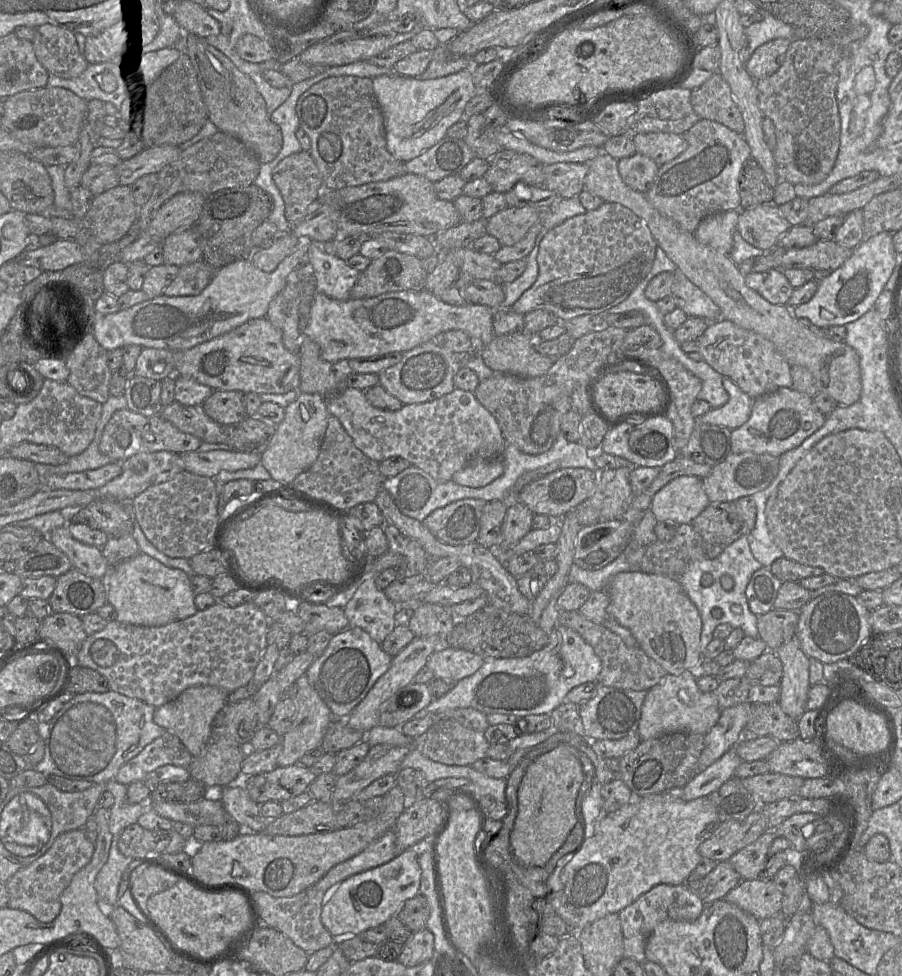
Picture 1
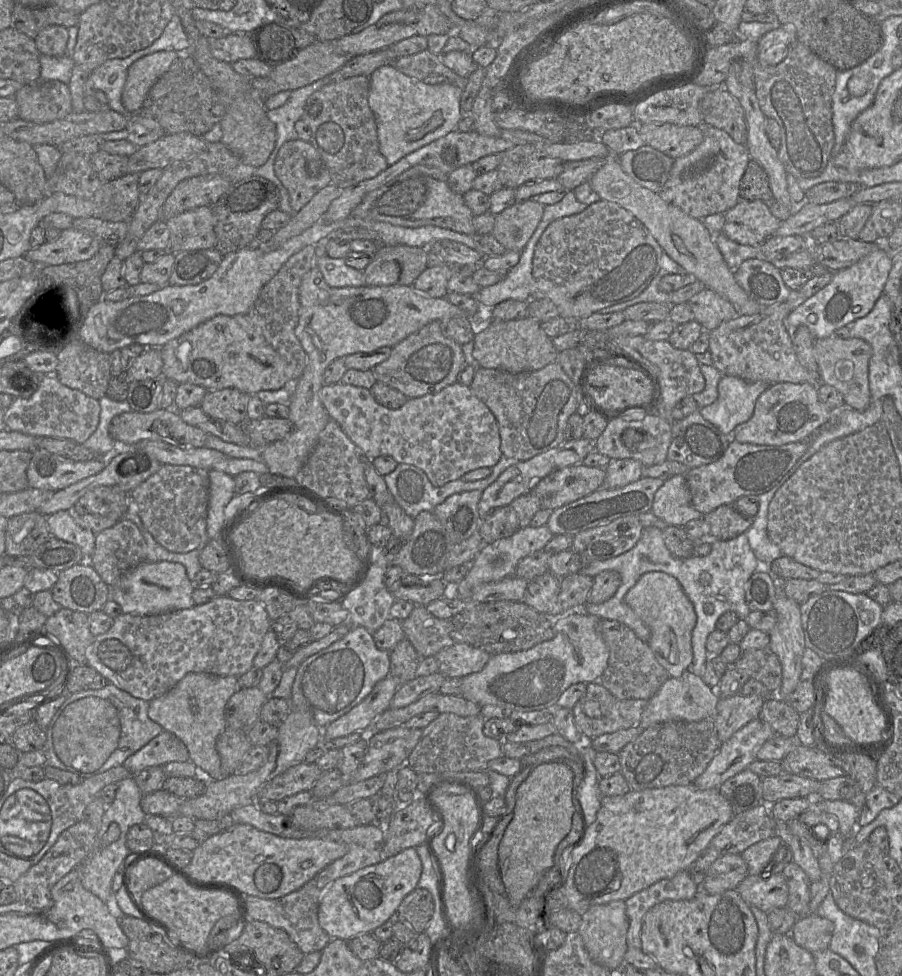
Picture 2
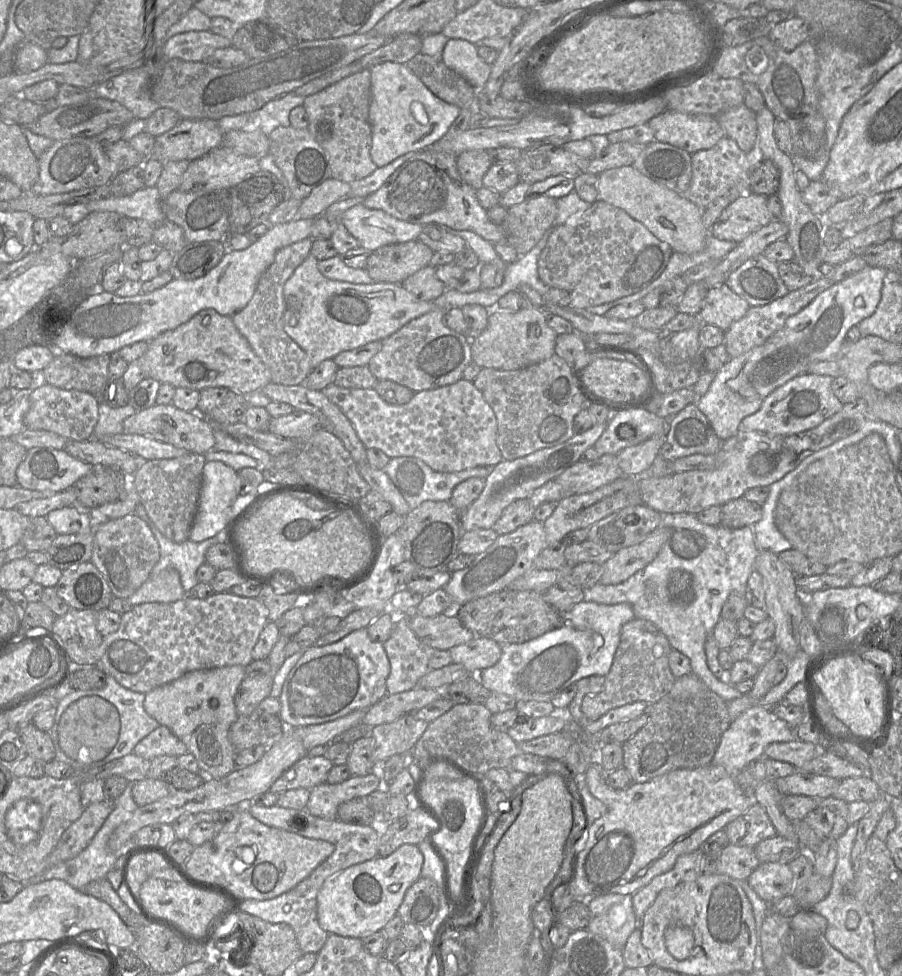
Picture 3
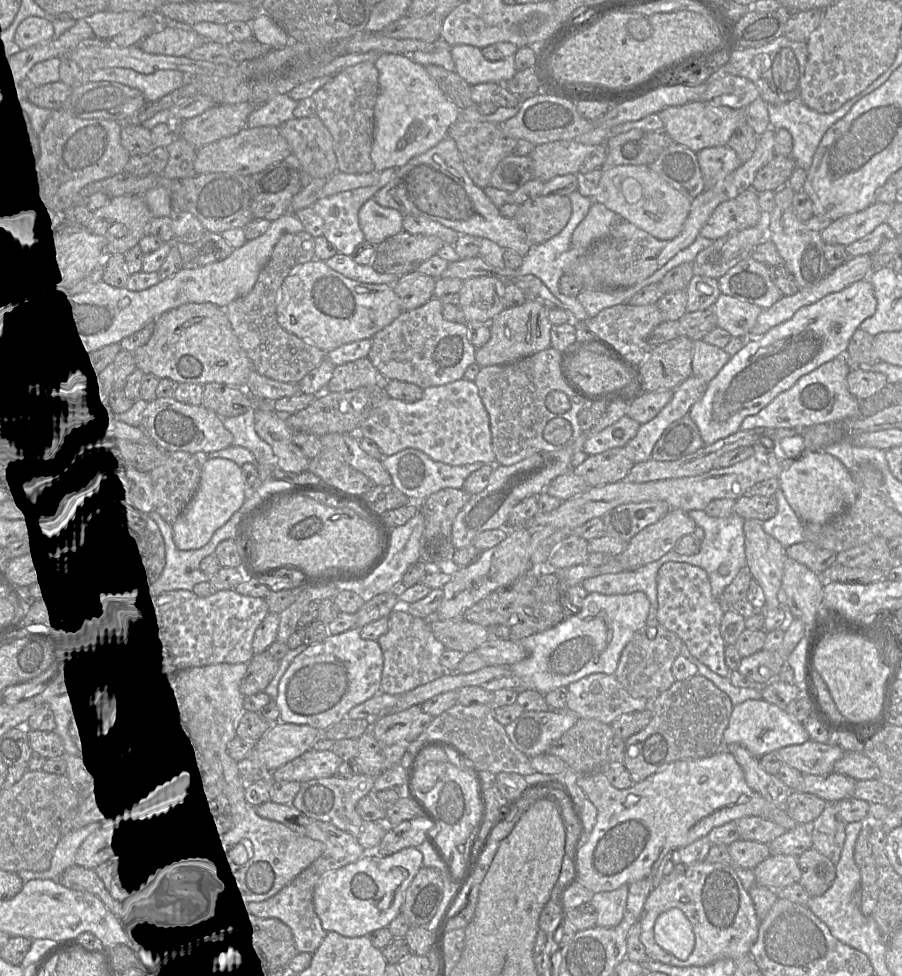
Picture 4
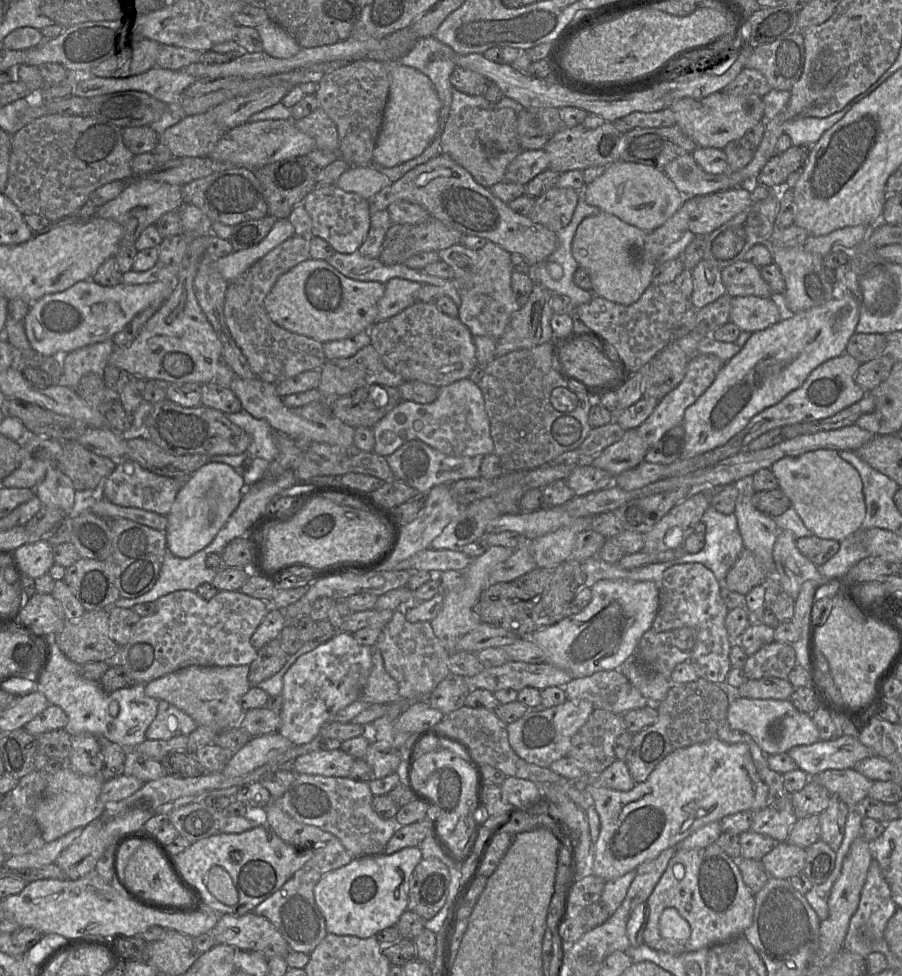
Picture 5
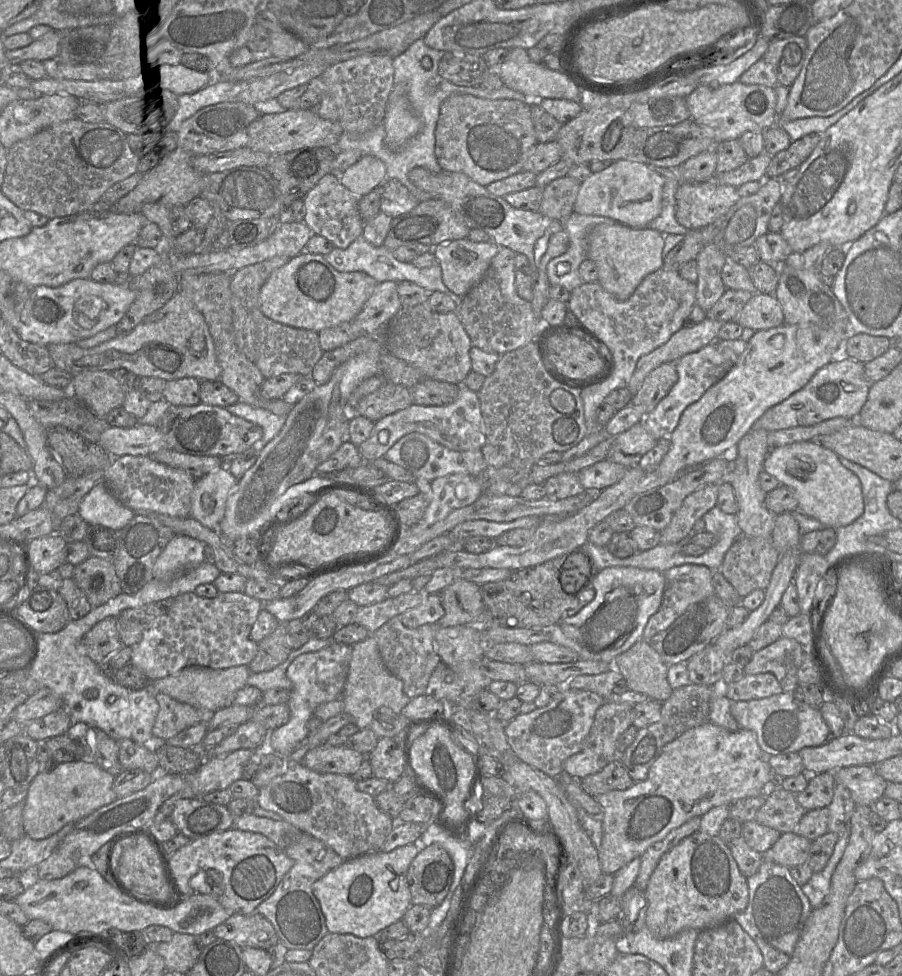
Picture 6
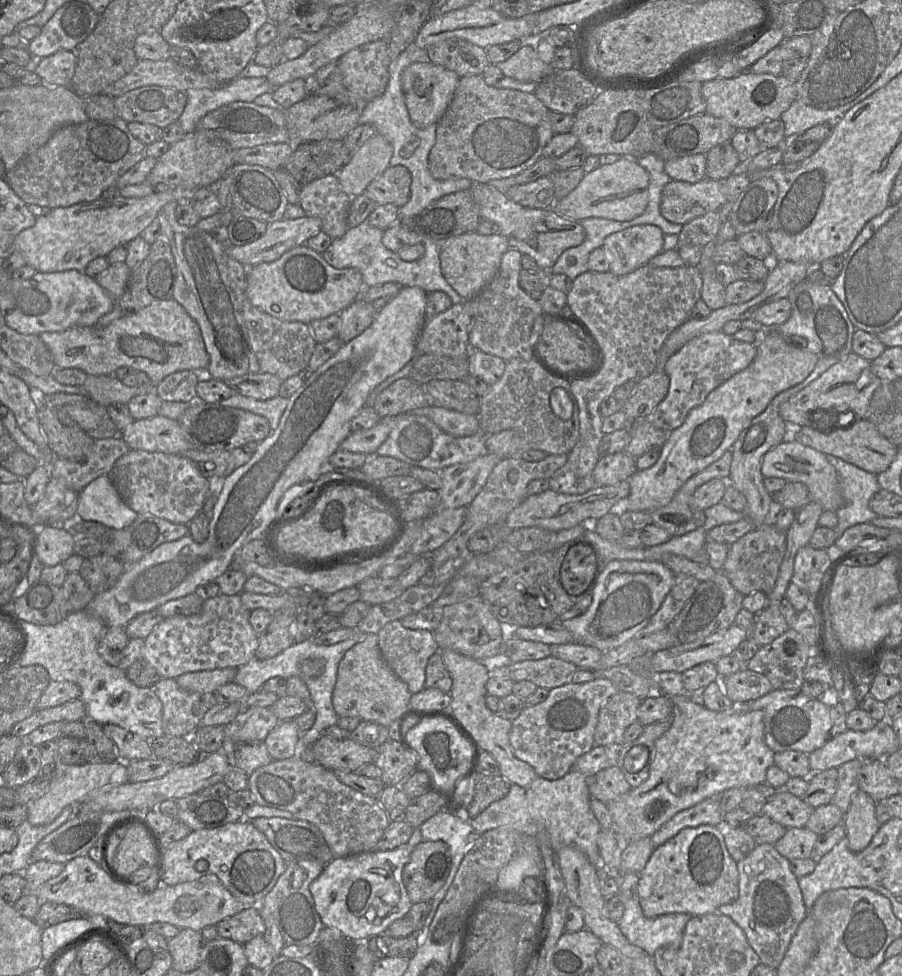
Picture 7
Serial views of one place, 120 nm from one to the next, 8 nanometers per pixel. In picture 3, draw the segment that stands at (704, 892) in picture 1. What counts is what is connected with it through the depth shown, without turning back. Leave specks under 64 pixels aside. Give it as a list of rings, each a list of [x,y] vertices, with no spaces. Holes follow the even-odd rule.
[[[729,844],[719,855],[716,873],[746,880],[760,864],[753,847]]]

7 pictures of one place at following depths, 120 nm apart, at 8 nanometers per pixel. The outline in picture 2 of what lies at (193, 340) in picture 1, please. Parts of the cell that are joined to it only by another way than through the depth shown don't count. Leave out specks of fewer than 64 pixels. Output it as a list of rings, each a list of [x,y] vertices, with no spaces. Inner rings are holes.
[[[352,215],[334,222],[318,221],[274,251],[264,252],[260,249],[245,248],[223,256],[213,275],[199,284],[166,285],[149,295],[133,296],[116,302],[100,299],[85,315],[77,331],[77,338],[104,353],[111,353],[116,349],[121,350],[132,344],[140,344],[146,348],[160,348],[216,315],[246,315],[253,307],[263,286],[278,273],[293,254],[308,245],[316,245],[320,241],[325,241],[335,229],[354,227],[377,232],[380,246],[407,245],[426,248],[427,244],[433,240],[447,239],[460,242],[473,249],[477,248],[476,235],[467,235],[437,226],[409,228]]]

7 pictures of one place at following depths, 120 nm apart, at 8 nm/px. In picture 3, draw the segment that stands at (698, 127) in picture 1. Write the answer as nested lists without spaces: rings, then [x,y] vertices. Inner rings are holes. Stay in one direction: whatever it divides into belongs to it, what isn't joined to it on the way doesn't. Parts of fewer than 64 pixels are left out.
[[[723,136],[712,148],[700,150],[691,155],[692,178],[689,189],[681,194],[701,210],[705,209],[713,200],[725,195],[738,182],[745,180],[747,172],[752,170],[752,157],[743,152],[737,143]]]

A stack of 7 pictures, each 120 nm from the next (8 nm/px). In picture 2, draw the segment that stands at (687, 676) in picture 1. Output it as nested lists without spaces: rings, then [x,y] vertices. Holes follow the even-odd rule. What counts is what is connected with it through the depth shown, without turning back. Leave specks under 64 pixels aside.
[[[689,671],[679,677],[669,677],[659,690],[648,700],[640,720],[640,727],[644,730],[654,724],[667,721],[697,722],[715,717],[715,709],[720,696],[716,688],[707,685],[703,679]]]

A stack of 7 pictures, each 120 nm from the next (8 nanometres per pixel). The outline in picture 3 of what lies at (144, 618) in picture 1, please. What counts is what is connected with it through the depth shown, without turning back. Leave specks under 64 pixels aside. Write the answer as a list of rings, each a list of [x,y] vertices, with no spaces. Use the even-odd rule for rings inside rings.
[[[167,568],[157,576],[150,576],[127,600],[132,606],[136,606],[148,602],[174,602],[184,596],[186,592],[179,572],[174,568]]]

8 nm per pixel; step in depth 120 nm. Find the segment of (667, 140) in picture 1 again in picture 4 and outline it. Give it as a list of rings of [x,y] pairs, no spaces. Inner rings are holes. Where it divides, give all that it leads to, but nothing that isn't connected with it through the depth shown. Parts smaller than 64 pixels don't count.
[[[704,101],[689,102],[679,106],[670,106],[658,112],[664,123],[664,131],[675,143],[684,145],[694,152],[708,147],[727,145],[734,131],[746,123],[745,109],[732,109],[715,106]]]

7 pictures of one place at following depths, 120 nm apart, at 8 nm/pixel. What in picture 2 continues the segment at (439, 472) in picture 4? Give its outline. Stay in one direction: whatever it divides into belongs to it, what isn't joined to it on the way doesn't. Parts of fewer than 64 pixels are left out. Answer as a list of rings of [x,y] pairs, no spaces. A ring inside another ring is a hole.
[[[502,454],[501,459],[491,468],[491,473],[486,478],[476,481],[465,481],[461,478],[448,482],[441,487],[434,486],[423,470],[414,465],[406,463],[398,463],[395,470],[384,475],[383,478],[396,503],[405,511],[407,515],[415,518],[422,511],[433,511],[436,506],[444,502],[453,494],[472,490],[484,491],[500,476],[504,470],[517,462],[519,462],[519,460],[505,457]]]

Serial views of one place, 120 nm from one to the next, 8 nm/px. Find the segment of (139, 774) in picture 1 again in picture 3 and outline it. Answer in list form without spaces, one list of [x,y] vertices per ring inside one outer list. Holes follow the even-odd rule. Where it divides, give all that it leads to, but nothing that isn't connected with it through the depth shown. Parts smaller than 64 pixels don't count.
[[[159,725],[144,737],[133,751],[137,756],[148,760],[152,760],[160,755],[179,757],[186,752],[188,751],[185,744],[169,728],[163,725]]]

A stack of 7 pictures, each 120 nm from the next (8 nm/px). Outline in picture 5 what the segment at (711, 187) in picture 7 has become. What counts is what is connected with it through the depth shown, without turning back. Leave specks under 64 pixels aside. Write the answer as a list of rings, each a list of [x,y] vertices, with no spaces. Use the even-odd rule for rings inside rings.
[[[738,186],[697,197],[696,216],[688,225],[693,235],[709,235],[753,203],[750,186]]]

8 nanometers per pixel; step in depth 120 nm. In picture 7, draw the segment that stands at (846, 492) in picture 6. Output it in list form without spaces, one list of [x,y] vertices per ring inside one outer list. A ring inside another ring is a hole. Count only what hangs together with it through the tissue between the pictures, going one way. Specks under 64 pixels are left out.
[[[788,437],[763,456],[761,473],[764,478],[778,477],[787,482],[803,483],[808,487],[812,501],[819,503],[824,511],[836,512],[845,503],[839,487],[838,474],[828,462],[826,455],[792,438]]]

